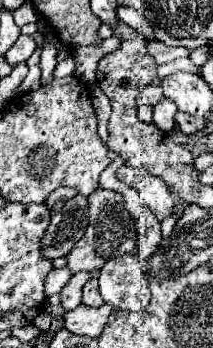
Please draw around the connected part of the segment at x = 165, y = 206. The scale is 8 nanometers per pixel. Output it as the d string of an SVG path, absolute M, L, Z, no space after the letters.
M123 165L117 169L117 179L127 183L129 187L137 187L137 191L141 193L141 197L145 199L145 203L149 205L149 209L155 213L155 217L159 221L167 219L173 215L173 207L175 207L175 197L171 195L169 187L165 185L165 181L161 177L149 175L143 169L135 169L129 165Z

